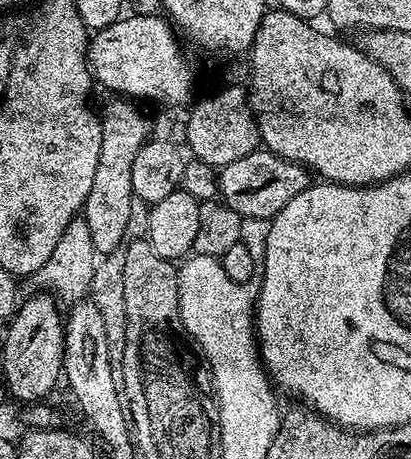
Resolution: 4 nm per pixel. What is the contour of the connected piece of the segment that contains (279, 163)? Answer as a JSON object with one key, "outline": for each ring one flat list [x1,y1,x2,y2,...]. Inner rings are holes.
{"outline":[[257,150,253,154,245,154,245,158,237,158,237,162,229,162,229,166,218,169,218,195,222,203,228,204,233,211,242,216,244,221,270,221,297,194,311,187,313,176,302,164,281,158,266,150]]}

